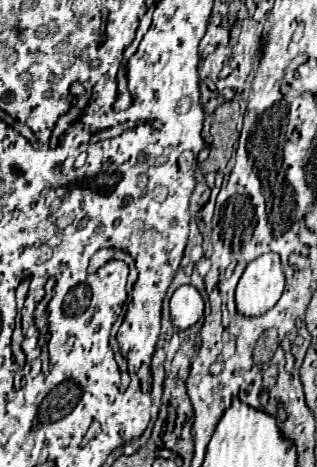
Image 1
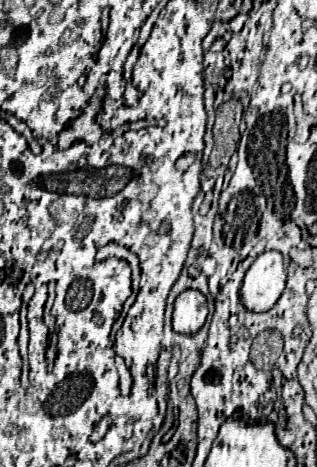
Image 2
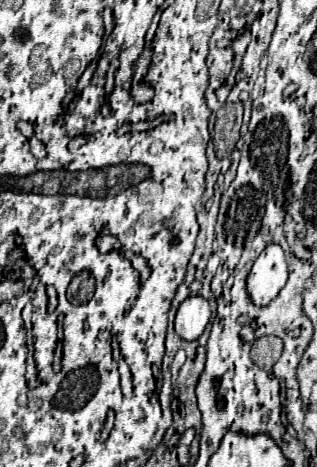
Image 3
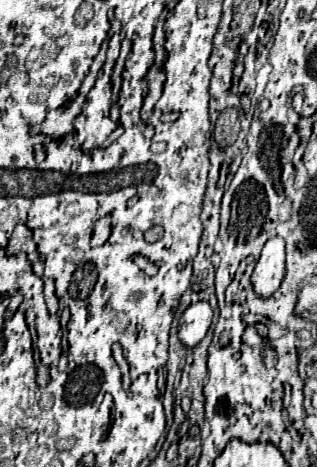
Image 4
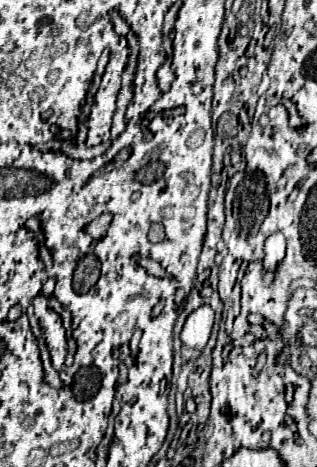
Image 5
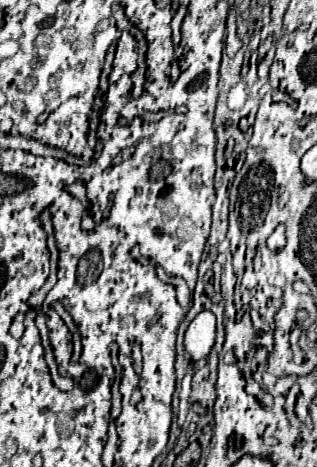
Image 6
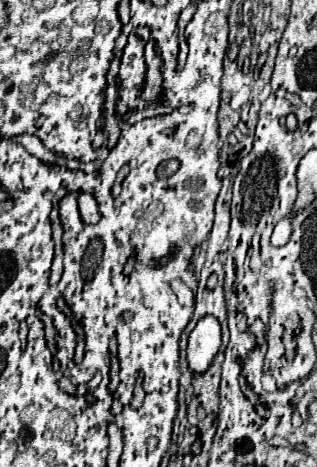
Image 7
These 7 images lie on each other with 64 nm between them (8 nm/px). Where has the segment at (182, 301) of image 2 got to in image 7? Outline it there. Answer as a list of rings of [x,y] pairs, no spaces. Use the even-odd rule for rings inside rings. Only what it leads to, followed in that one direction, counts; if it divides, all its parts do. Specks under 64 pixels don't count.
[[[204,316],[188,338],[188,366],[194,374],[202,374],[214,362],[222,344],[220,324],[214,316]]]

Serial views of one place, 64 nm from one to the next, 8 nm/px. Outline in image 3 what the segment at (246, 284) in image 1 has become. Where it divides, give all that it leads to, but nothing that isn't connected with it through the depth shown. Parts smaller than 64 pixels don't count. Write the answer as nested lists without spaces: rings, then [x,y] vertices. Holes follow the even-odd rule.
[[[268,244],[256,258],[250,276],[248,292],[256,306],[266,306],[282,290],[288,278],[288,266],[284,250],[278,244]]]

